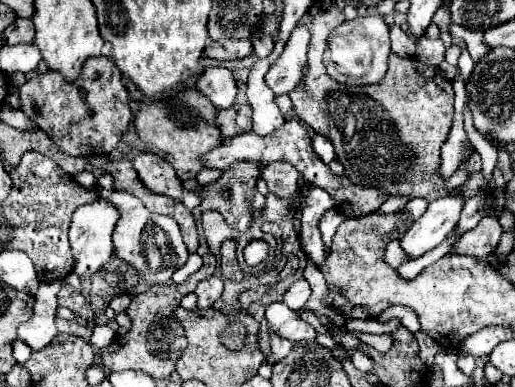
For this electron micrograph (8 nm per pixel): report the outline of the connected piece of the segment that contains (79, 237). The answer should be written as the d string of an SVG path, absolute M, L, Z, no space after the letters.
M105 199L97 201L97 203L89 203L83 207L77 207L71 219L71 227L69 227L69 241L71 241L71 251L73 251L73 273L79 279L89 279L93 277L97 271L103 269L103 265L111 259L113 255L113 243L111 243L111 235L113 235L113 227L119 219L117 209L107 203Z

